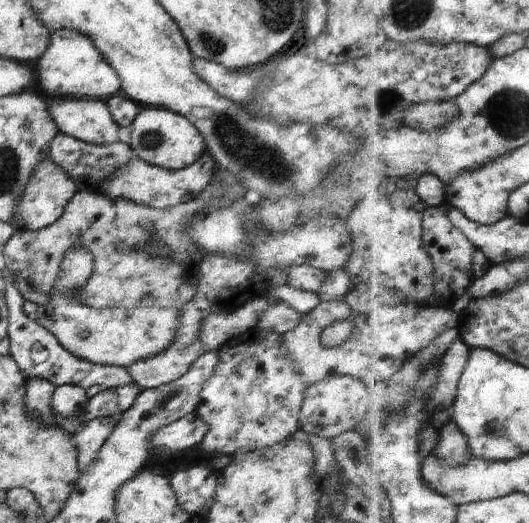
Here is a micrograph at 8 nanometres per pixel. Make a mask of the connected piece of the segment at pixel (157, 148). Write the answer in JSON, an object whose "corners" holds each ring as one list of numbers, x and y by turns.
{"corners":[[147,106,131,125,130,149,140,161,167,170,181,170,199,160,205,151,199,131,185,118,166,108]]}

